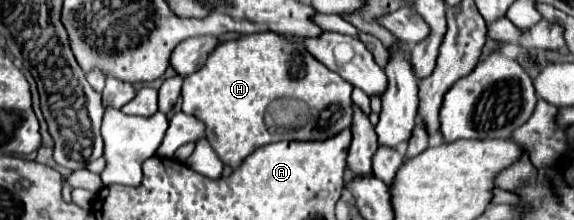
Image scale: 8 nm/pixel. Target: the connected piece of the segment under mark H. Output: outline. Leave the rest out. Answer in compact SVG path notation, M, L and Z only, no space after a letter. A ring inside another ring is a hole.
M260 32L260 34L250 34L250 36L222 42L214 50L214 54L210 54L208 62L200 70L196 70L194 74L184 78L182 112L196 116L198 120L204 122L206 138L208 138L210 146L214 148L214 152L218 154L218 158L222 160L224 166L230 166L232 170L236 170L248 154L252 154L256 148L266 146L270 142L278 142L278 140L314 142L314 140L328 140L328 138L340 134L352 122L350 94L352 94L352 84L346 82L344 78L340 78L336 72L328 70L316 58L312 58L304 50L302 44L286 42L282 36L278 36L274 32ZM288 98L294 98L294 104L296 104L294 122L288 120L290 118L288 108L286 108L288 104L282 102L282 100L288 102Z

